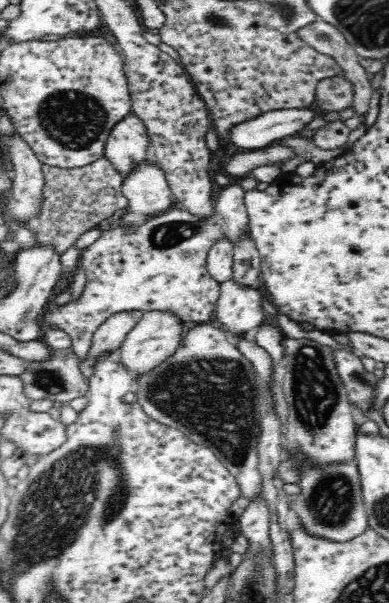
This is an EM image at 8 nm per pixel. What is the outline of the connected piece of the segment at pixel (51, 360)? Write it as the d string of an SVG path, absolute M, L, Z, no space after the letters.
M69 347L67 350L49 352L46 358L27 360L26 368L16 375L22 385L21 391L29 401L59 401L67 403L75 397L85 396L88 392L88 382L78 368L80 359L77 352Z

